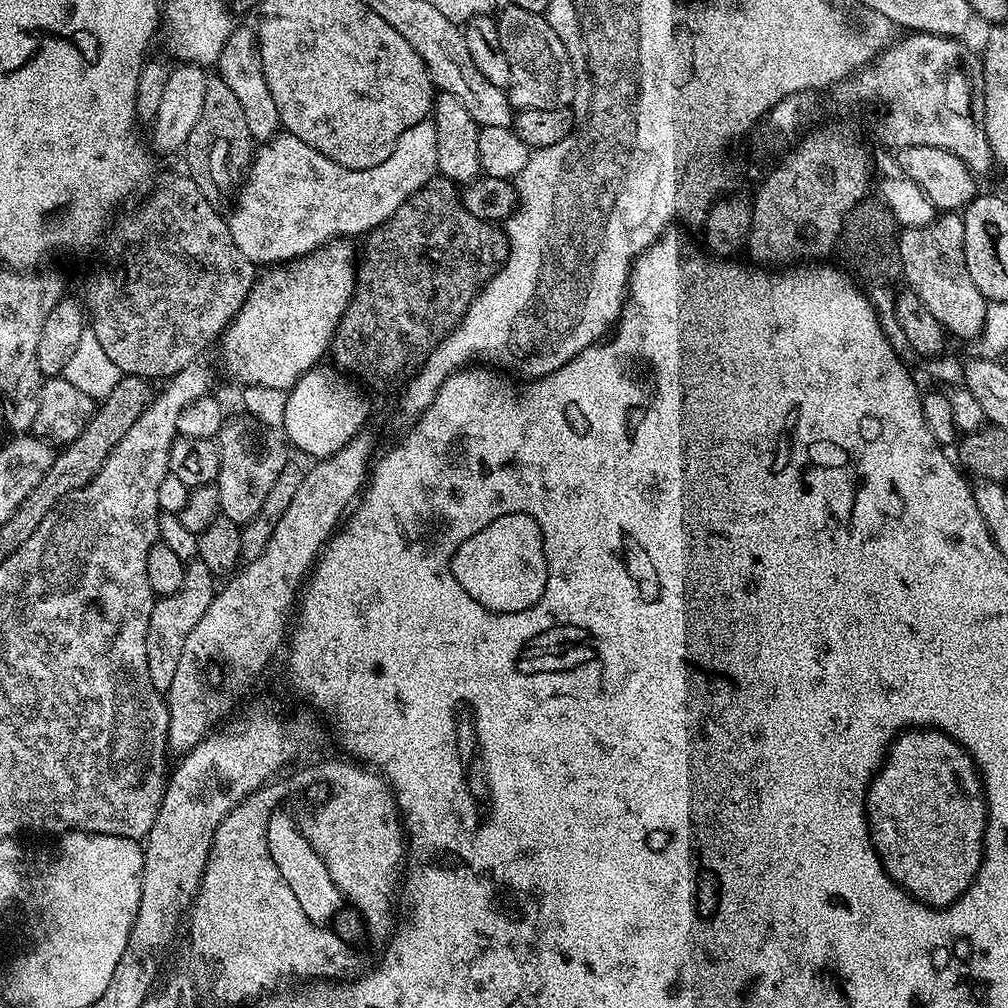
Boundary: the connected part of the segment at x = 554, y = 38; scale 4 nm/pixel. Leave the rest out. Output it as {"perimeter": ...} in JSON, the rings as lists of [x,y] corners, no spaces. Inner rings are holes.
{"perimeter":[[[509,3],[500,16],[495,17],[498,42],[502,42],[502,54],[510,62],[508,100],[513,109],[554,110],[569,107],[578,95],[574,66],[562,46],[562,38],[554,34],[547,15],[522,10],[516,3]]]}

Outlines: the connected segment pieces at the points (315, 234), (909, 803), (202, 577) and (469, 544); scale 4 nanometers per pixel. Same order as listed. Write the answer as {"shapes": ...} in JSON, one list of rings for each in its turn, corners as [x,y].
{"shapes":[[[[431,118],[418,122],[407,128],[394,142],[394,150],[390,150],[390,158],[386,162],[378,162],[378,166],[370,166],[366,170],[354,170],[326,158],[318,150],[306,146],[298,137],[291,134],[277,134],[270,140],[263,141],[255,149],[248,175],[244,177],[235,193],[236,205],[232,208],[232,216],[227,217],[228,229],[234,238],[234,246],[250,258],[257,266],[276,266],[337,238],[356,238],[356,235],[367,234],[372,229],[385,224],[432,176],[437,175],[438,166],[438,130]]],[[[938,728],[905,730],[888,746],[880,771],[872,777],[864,800],[868,833],[885,874],[913,900],[929,908],[949,908],[974,882],[984,861],[988,802],[972,755]]],[[[198,558],[186,564],[182,586],[174,594],[161,596],[153,603],[150,626],[146,630],[146,662],[150,666],[150,682],[160,693],[167,693],[174,674],[178,671],[178,658],[182,658],[182,646],[194,626],[198,626],[202,614],[210,606],[218,591],[217,577],[212,575],[210,566]]],[[[506,514],[462,542],[451,560],[455,580],[491,612],[518,613],[536,605],[545,592],[548,567],[541,527],[526,514]]]]}

